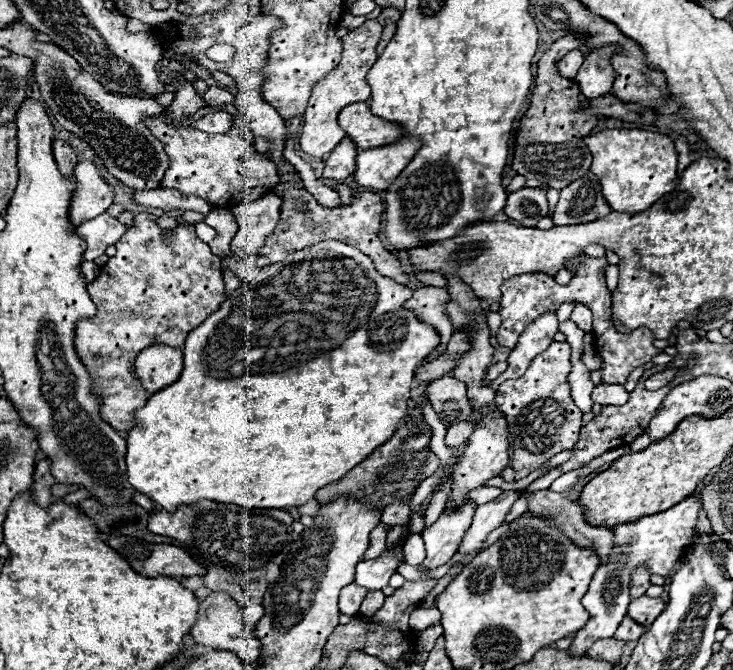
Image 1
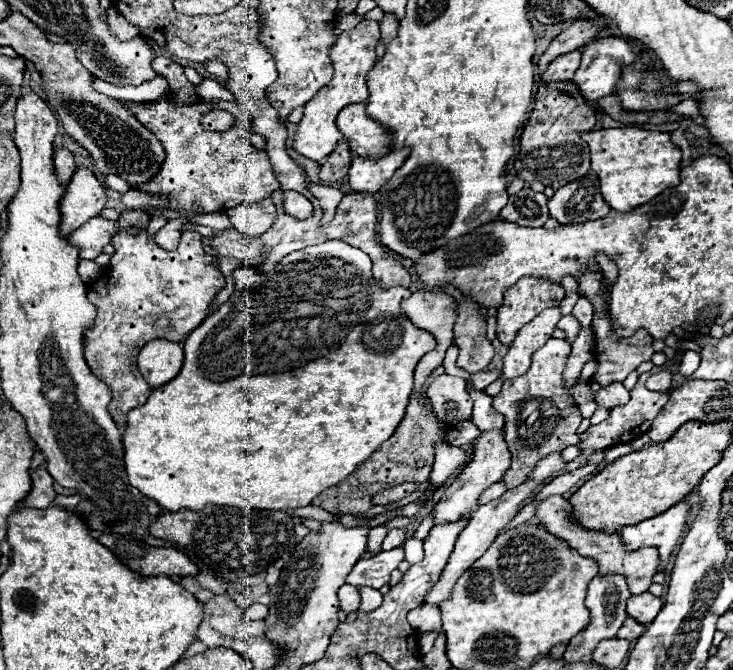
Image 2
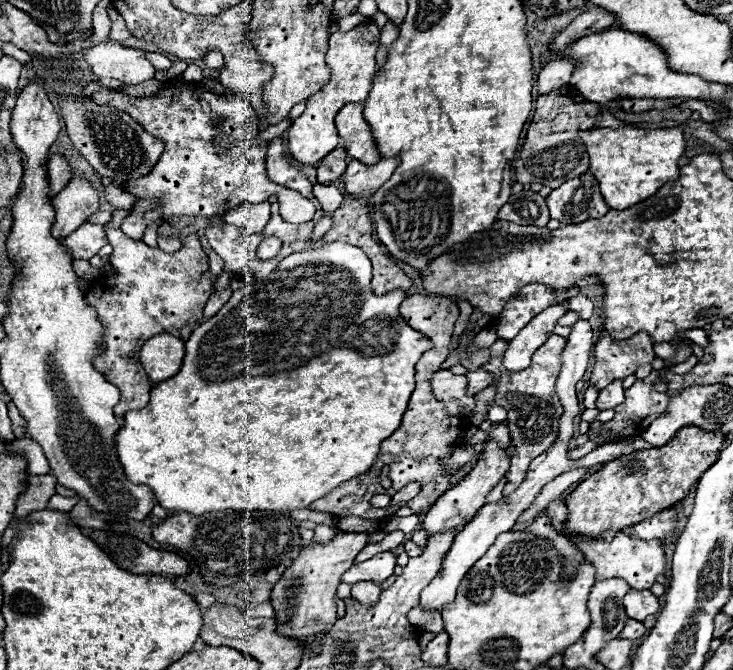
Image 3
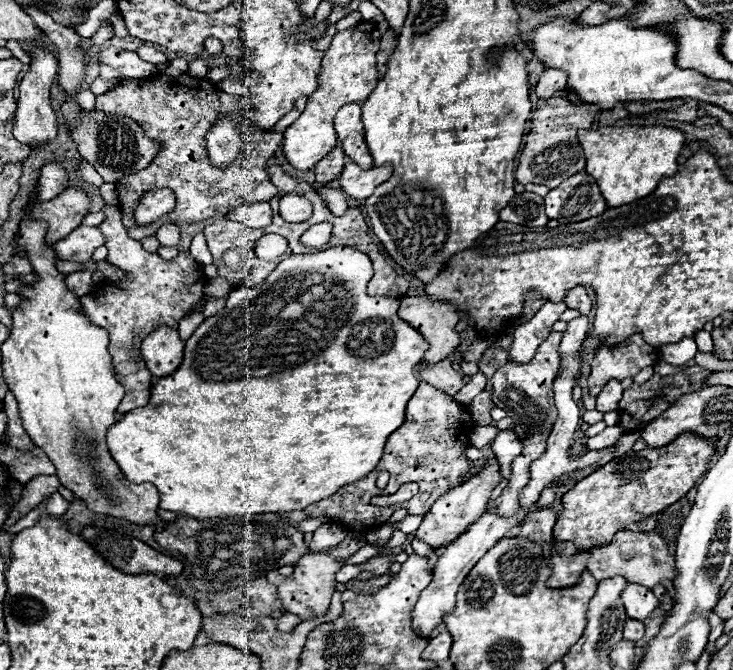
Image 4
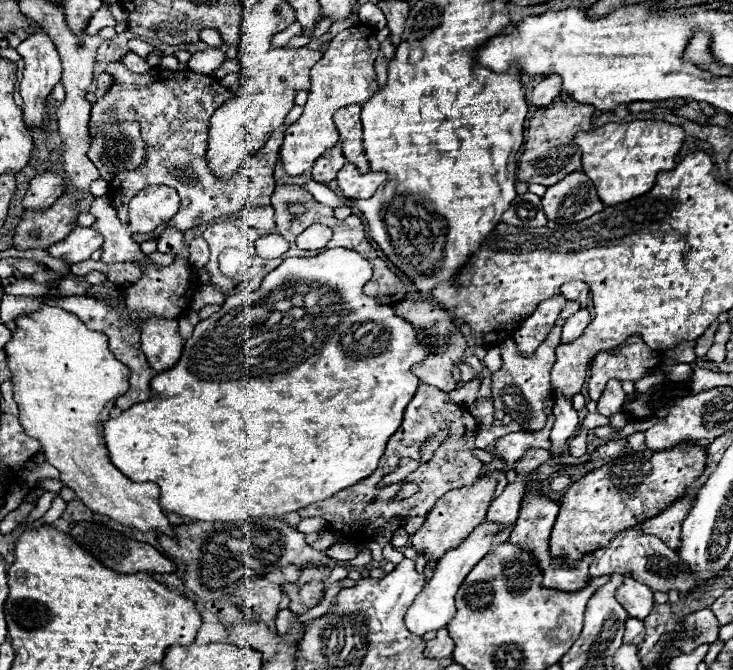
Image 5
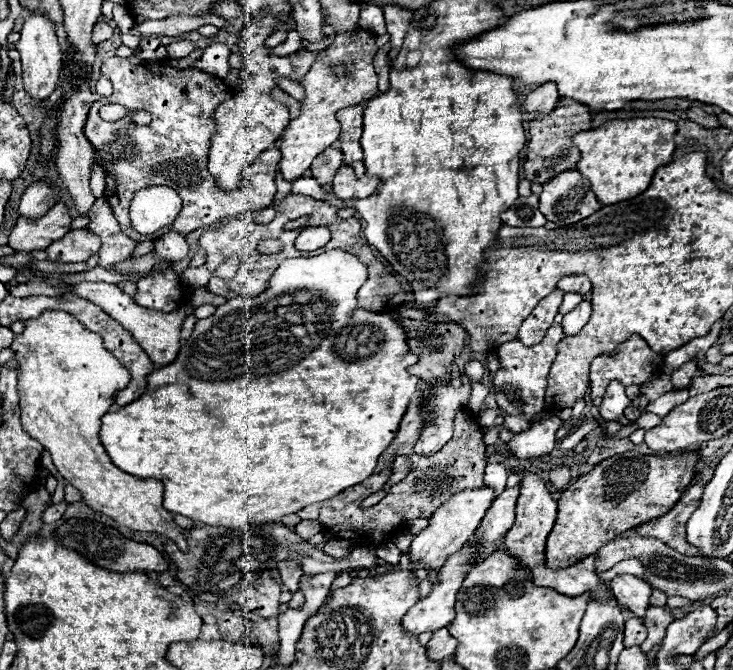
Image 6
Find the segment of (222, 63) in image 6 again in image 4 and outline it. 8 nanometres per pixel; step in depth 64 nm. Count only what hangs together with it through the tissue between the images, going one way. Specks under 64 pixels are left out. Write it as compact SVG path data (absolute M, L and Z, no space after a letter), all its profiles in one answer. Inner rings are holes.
M198 56L196 60L192 60L192 62L190 62L188 74L196 76L196 78L204 78L204 76L206 76L206 72L208 72L208 68L210 68L210 64L212 64L212 58L204 58L204 56Z

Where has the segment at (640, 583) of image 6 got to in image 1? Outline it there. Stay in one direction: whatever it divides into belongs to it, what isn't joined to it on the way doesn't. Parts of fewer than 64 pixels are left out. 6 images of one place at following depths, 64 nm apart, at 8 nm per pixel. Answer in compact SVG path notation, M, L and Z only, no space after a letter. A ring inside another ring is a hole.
M640 596L640 598L634 598L630 602L628 616L634 618L642 626L650 626L658 618L658 614L662 614L664 608L666 608L664 600L650 598L650 596Z

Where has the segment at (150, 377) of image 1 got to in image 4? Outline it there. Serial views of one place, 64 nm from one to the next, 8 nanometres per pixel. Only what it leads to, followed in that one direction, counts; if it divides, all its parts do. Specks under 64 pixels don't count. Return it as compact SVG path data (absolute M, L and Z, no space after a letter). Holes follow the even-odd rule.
M158 326L142 342L142 356L152 376L162 378L172 374L182 362L184 342L172 326Z

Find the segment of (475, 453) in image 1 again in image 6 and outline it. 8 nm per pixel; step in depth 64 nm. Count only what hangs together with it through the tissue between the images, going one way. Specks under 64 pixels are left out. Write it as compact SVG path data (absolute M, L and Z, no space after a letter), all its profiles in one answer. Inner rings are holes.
M480 488L480 490L462 490L460 494L454 494L446 504L442 504L430 518L430 526L414 536L412 546L410 546L410 566L420 564L426 572L440 572L444 562L460 550L470 536L476 532L480 518L484 518L488 506L494 500L494 490L492 488Z

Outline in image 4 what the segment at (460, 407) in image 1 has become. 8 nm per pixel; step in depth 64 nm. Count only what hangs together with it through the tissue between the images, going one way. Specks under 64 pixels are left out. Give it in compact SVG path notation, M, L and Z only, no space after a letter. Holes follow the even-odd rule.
M452 356L436 362L436 366L424 366L424 364L418 364L414 368L414 372L420 376L420 380L432 384L434 388L446 392L448 396L454 396L462 386L462 376L458 372L452 370Z

